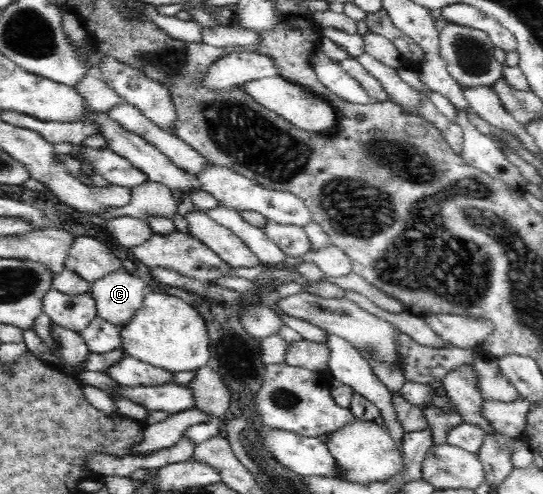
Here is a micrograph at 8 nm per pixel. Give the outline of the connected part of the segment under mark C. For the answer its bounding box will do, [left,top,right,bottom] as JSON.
[90,270,147,327]

